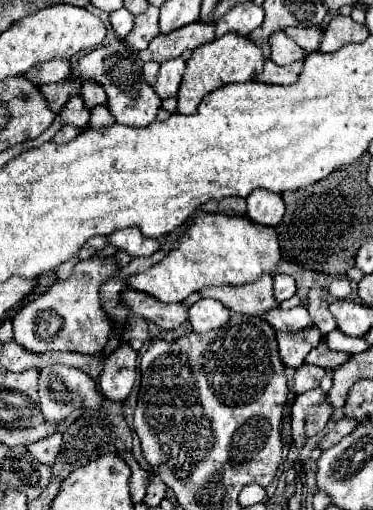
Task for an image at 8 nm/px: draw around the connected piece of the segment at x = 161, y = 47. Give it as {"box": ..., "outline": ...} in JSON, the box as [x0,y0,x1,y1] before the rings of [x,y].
{"box":[138,22,214,62],"outline":[[[192,22],[172,34],[156,36],[146,50],[138,56],[142,62],[166,62],[172,58],[182,56],[184,50],[196,50],[198,46],[214,40],[214,24]]]}

